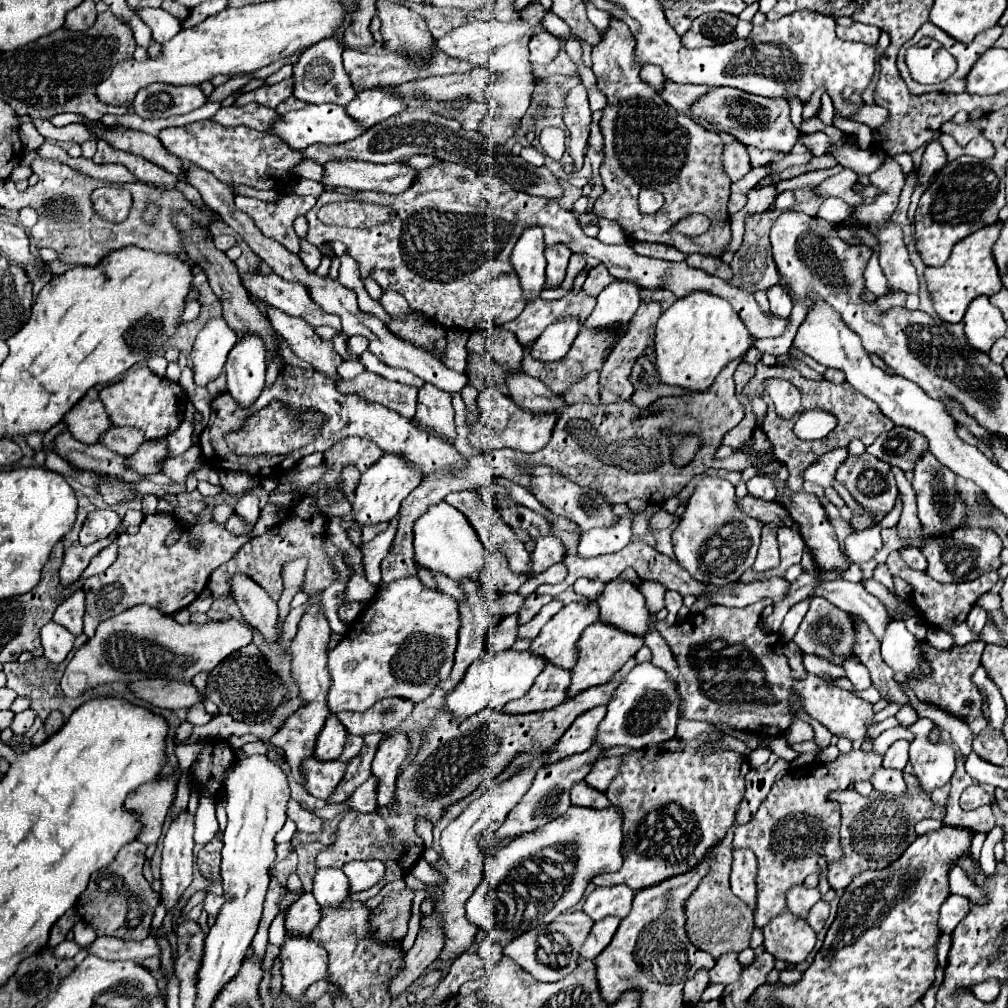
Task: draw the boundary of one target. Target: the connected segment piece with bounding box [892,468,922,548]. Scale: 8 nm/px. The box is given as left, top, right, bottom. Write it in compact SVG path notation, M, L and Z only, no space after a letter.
M892 468L892 474L894 474L894 478L898 482L898 490L902 492L902 498L904 498L904 512L902 512L900 522L898 522L898 532L900 532L902 538L908 538L906 540L908 546L920 548L922 534L918 532L920 520L916 516L916 494L914 494L914 488L906 480L906 476L904 476L904 472L900 468Z

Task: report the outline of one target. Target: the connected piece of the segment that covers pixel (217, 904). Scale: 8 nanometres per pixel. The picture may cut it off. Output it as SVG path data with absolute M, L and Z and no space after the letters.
M208 892L206 898L204 898L204 910L206 910L208 916L216 918L218 912L220 912L220 908L222 908L222 904L224 904L224 898L222 896L214 896L212 892Z

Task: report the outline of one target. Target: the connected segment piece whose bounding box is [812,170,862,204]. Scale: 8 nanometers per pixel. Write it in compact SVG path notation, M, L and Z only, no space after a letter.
M842 170L840 174L824 180L820 186L816 186L812 192L820 198L828 198L828 196L838 196L838 198L846 198L848 204L860 204L862 196L852 192L852 184L858 180L858 176L852 170Z

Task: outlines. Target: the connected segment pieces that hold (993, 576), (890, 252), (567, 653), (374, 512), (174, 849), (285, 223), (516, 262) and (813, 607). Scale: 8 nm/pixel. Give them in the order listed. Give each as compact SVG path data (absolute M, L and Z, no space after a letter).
M892 552L886 560L886 566L890 568L892 576L898 576L902 580L906 580L910 586L912 586L912 600L914 600L914 606L918 610L918 616L928 624L928 626L956 626L960 622L966 620L970 608L976 604L976 600L986 592L990 590L996 582L998 582L998 574L996 572L988 572L988 574L982 574L978 580L972 580L972 582L960 582L960 584L940 584L936 580L932 580L926 572L920 572L920 570L912 570L908 568L900 554L898 552Z
M890 222L884 230L870 230L880 242L880 266L888 278L888 290L904 290L908 294L920 292L920 280L916 268L908 258L908 250L902 242L902 230Z
M596 600L570 602L542 626L530 650L546 656L556 666L572 668L576 664L576 644L582 630L598 618L600 606Z
M384 454L368 472L362 474L360 484L356 488L356 498L352 502L352 514L342 516L344 518L344 528L350 526L352 520L356 520L360 526L382 522L382 520L392 520L400 508L400 502L420 484L420 472L412 468L412 464L404 464L400 456L388 456Z
M182 810L164 836L162 852L162 900L172 908L192 882L192 848L194 848L194 814Z
M286 194L276 204L260 202L260 200L248 196L236 195L234 206L242 212L246 212L256 228L268 236L278 240L284 248L298 254L300 244L294 234L292 222L306 214L316 204L314 196L298 196L298 194Z
M526 228L522 236L518 238L510 262L520 276L524 298L530 300L536 296L542 286L544 286L544 270L546 270L546 260L544 260L544 232L542 228Z
M820 596L810 602L810 610L792 640L802 652L820 654L820 650L830 650L832 654L852 656L856 622L852 614L828 604L828 600Z

